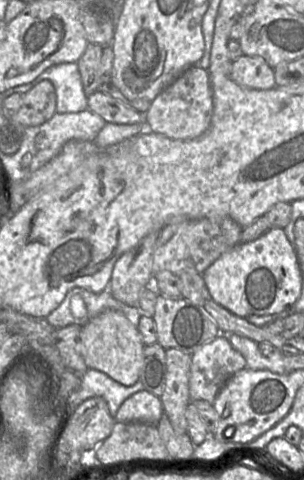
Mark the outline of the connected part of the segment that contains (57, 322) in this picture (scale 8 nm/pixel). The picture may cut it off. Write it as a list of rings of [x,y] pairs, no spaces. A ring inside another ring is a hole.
[[[73,288],[45,319],[55,328],[73,324],[83,326],[107,310],[121,312],[134,326],[138,326],[142,316],[137,306],[130,306],[116,300],[109,290],[94,293],[83,288]]]

